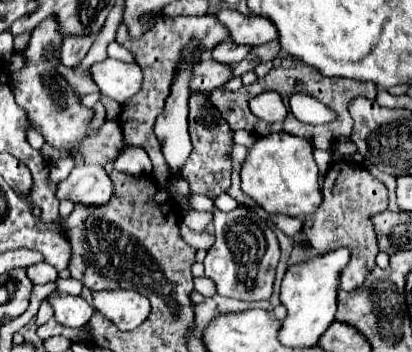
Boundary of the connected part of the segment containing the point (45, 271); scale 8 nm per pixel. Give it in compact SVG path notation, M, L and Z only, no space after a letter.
M39 262L27 268L27 276L33 281L33 284L43 285L55 282L58 278L58 271L45 262Z

